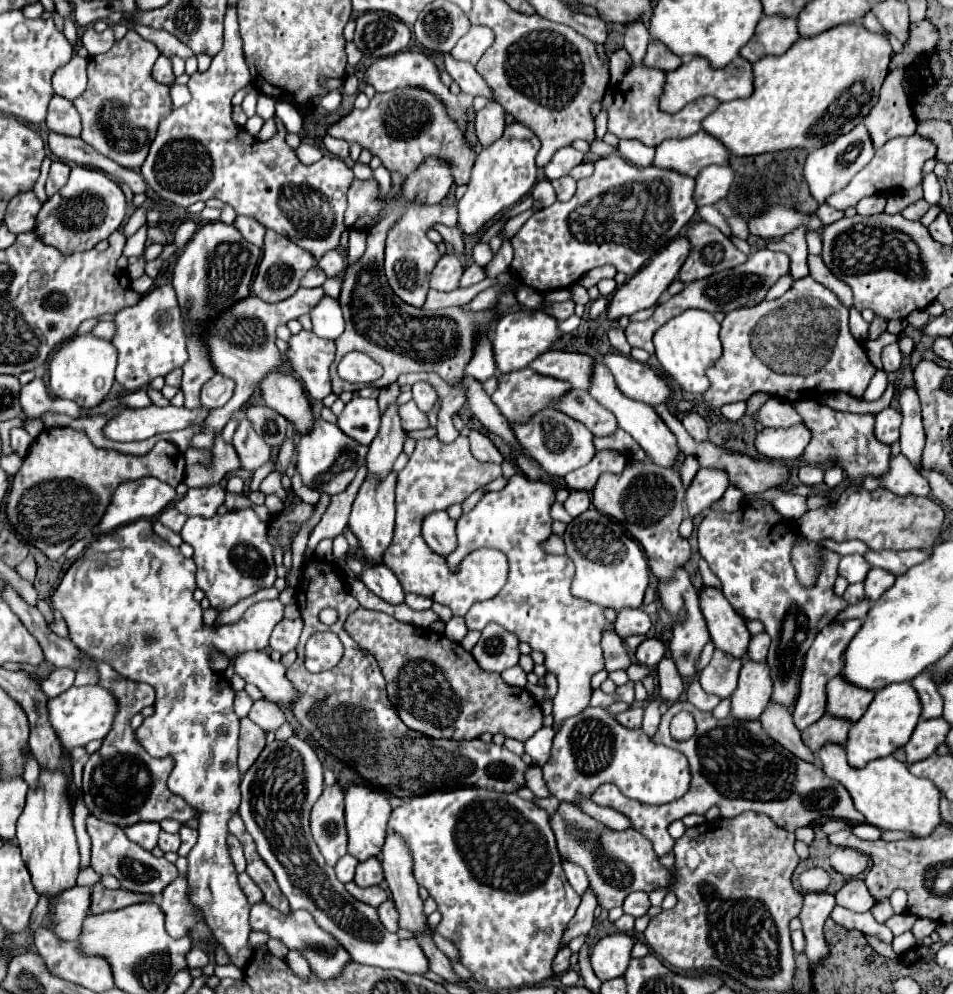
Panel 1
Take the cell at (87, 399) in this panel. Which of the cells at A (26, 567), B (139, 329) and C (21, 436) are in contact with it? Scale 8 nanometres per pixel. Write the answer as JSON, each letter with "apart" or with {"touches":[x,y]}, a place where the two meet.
{"A":"apart","B":{"touches":[116,359]},"C":"apart"}

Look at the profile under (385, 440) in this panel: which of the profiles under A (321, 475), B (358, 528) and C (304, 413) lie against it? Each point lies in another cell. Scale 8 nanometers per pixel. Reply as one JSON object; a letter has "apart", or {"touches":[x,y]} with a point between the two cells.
{"A":{"touches":[367,455]},"B":{"touches":[386,476]},"C":"apart"}

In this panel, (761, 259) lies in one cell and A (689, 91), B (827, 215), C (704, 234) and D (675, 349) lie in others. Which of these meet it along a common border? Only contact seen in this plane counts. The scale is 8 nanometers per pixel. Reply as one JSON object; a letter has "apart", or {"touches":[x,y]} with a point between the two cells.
{"A":"apart","B":"apart","C":{"touches":[718,271]},"D":{"touches":[676,316]}}

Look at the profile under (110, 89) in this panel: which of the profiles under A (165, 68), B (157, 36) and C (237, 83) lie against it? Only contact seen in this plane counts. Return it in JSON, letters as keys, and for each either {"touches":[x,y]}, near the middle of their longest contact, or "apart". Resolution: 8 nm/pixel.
{"A":{"touches":[153,76]},"B":{"touches":[145,39]},"C":{"touches":[154,138]}}

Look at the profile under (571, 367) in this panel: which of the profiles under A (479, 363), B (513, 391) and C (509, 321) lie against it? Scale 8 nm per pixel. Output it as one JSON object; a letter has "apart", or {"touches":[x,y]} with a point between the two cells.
{"A":"apart","B":{"touches":[550,376]},"C":{"touches":[539,355]}}

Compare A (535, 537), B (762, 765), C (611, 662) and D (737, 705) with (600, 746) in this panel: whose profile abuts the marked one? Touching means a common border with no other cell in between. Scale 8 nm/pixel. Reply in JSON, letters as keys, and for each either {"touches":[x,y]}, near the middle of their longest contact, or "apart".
{"A":{"touches":[571,717]},"B":{"touches":[646,802]},"C":"apart","D":"apart"}

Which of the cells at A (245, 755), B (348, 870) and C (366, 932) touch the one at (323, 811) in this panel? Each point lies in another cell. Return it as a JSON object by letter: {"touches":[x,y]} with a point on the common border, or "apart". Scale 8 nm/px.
{"A":"apart","B":{"touches":[339,859]},"C":{"touches":[313,835]}}

